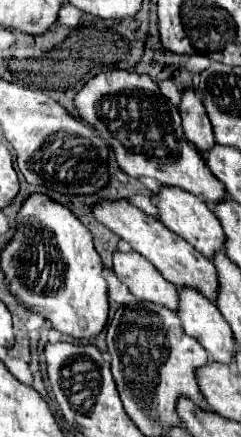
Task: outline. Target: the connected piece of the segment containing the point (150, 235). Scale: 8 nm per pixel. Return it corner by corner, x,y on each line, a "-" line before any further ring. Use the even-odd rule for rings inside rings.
102,200
92,206
92,214
100,224
104,224
116,236
126,240
132,246
132,250
140,252
148,262
152,262
168,282
172,282
174,286
192,286
200,290
206,298
210,300
216,298
218,278
210,258
202,256
198,250
192,250
192,246
188,246
184,238
180,238
178,234
172,234
172,230
168,230
158,218
144,214
140,208
136,208
128,200
114,200
114,202

